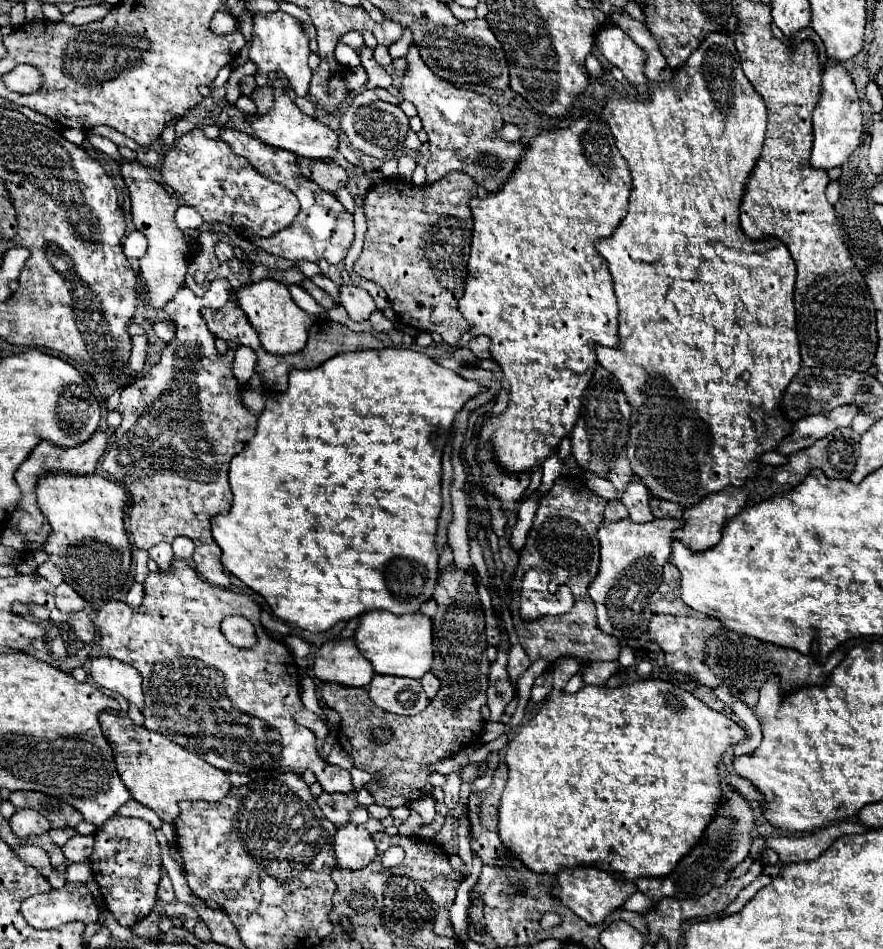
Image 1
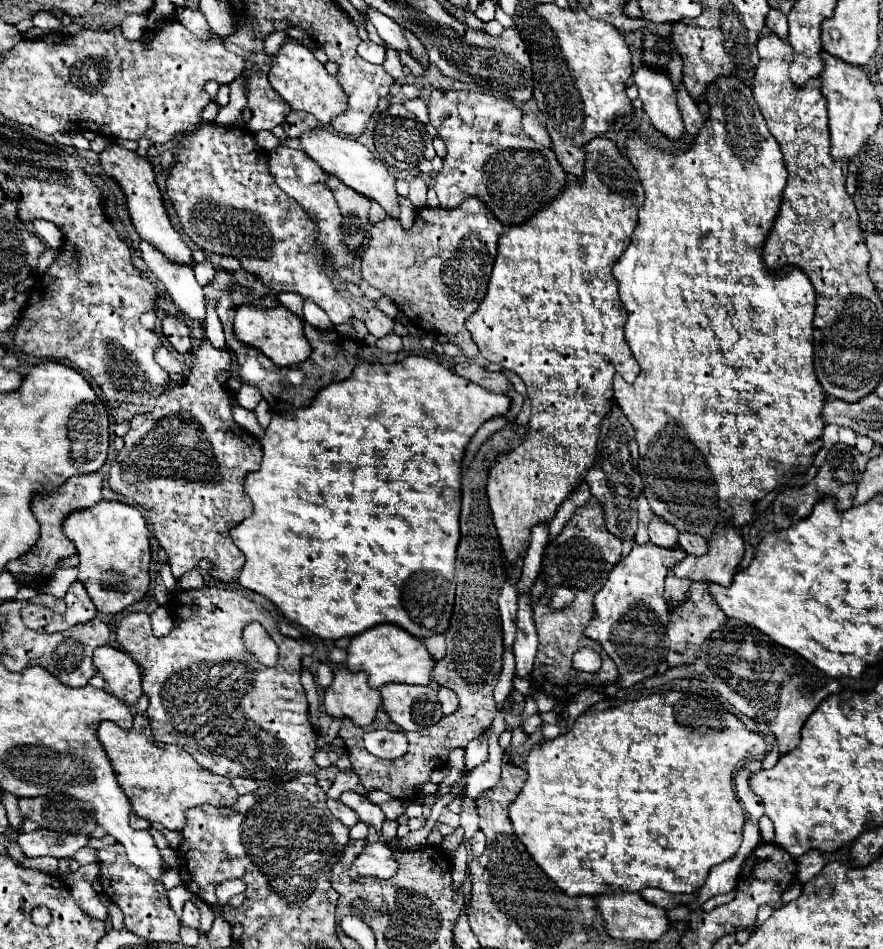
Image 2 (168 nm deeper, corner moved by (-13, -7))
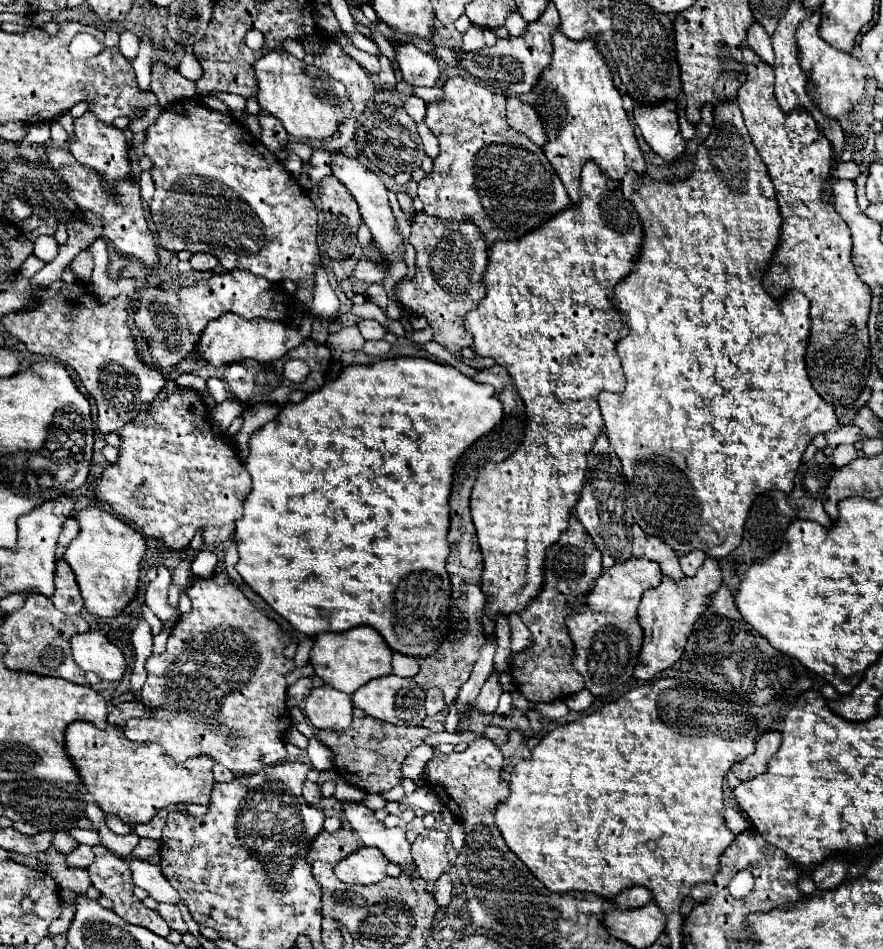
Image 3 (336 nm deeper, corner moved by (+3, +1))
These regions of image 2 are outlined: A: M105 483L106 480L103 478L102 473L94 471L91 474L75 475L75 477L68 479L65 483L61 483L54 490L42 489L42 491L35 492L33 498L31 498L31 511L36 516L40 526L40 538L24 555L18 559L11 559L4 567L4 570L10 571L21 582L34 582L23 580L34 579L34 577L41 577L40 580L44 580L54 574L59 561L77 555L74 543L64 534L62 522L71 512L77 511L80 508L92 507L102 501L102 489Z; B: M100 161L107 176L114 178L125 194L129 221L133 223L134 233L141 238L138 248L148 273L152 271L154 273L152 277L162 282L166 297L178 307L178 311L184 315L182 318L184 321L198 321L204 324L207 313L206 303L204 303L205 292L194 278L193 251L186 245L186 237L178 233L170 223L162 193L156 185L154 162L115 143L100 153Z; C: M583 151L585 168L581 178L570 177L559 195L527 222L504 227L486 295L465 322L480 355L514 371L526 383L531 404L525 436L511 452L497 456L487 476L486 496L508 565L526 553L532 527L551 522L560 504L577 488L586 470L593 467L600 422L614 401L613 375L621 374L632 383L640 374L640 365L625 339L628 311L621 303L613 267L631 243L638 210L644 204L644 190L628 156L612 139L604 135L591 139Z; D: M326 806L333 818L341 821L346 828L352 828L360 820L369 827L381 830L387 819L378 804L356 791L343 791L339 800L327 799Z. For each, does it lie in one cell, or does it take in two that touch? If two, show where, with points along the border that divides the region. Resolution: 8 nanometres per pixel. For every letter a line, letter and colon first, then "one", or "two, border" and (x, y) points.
A: one
B: two, border (141, 240), (145, 240), (155, 246), (170, 262), (191, 266)
C: one
D: two, border (339, 800), (349, 806), (359, 819)

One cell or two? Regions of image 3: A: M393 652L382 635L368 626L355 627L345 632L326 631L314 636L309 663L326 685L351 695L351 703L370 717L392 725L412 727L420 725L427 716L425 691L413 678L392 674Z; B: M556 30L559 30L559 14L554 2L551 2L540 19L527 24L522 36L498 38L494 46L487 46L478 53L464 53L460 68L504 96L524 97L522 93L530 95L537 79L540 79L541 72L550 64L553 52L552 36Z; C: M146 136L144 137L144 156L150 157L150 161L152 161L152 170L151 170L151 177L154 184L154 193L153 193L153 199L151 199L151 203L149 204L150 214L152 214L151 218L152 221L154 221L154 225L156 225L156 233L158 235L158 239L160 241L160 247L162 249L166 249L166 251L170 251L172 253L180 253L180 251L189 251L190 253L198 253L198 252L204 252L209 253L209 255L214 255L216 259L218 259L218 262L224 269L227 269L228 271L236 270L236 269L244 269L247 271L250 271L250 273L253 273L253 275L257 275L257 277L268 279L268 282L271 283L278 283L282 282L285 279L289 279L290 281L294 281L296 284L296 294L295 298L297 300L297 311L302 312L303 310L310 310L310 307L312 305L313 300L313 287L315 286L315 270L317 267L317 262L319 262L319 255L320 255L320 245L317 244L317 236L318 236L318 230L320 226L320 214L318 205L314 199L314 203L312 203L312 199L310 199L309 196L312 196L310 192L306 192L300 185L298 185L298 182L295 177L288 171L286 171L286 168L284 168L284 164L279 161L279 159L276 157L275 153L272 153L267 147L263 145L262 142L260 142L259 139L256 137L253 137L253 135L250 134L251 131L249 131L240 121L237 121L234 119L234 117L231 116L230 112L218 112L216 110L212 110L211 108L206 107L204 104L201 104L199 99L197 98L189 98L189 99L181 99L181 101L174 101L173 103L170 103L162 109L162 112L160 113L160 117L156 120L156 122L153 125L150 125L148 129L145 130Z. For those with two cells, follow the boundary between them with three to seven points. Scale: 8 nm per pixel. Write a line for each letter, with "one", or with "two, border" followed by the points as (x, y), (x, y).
A: two, border (391, 674), (372, 678), (362, 684), (351, 695)
B: one
C: one

